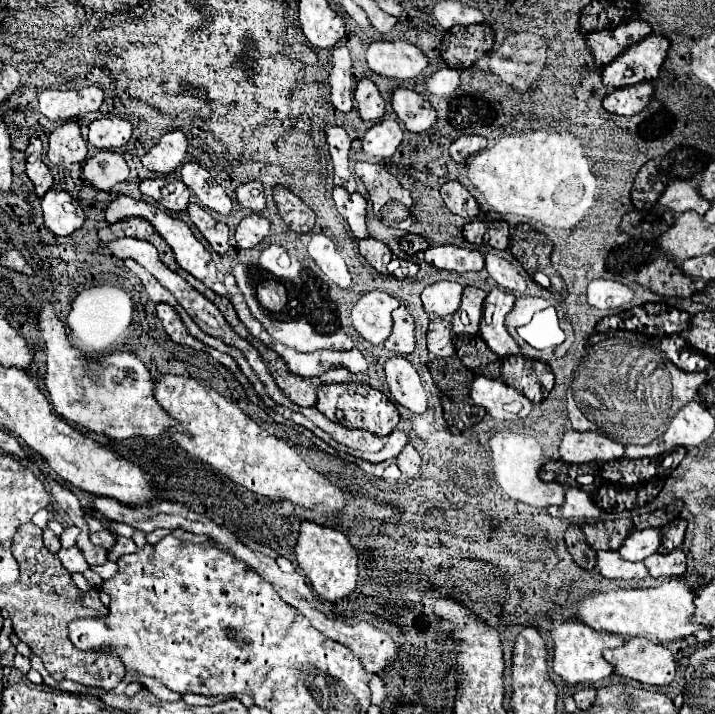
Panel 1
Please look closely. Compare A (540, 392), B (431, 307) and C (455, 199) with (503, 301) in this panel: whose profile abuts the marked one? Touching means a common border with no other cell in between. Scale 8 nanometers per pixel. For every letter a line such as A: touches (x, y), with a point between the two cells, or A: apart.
A: touches (511, 354)
B: apart
C: apart

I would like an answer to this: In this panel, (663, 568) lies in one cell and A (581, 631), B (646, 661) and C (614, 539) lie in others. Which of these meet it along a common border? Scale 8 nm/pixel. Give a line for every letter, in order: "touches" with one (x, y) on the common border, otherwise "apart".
A: apart
B: apart
C: apart

